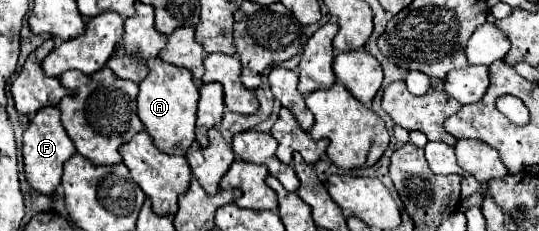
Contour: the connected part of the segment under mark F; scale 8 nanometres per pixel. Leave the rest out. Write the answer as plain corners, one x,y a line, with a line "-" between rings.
45,107
41,111
37,111
37,115
31,119
29,127
23,133
23,161
25,161
25,175
29,185
43,193
43,195
51,195
55,191
55,187
61,183
61,173
63,173
63,163
67,159
71,159
71,155
75,155
75,145
71,143
63,123
61,123
61,115
57,107

